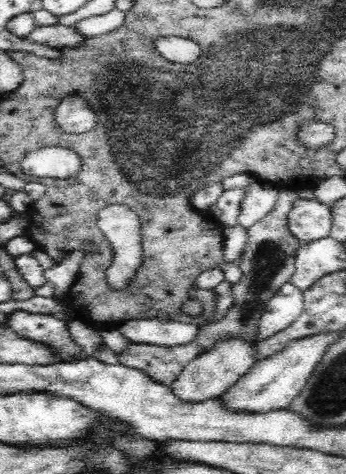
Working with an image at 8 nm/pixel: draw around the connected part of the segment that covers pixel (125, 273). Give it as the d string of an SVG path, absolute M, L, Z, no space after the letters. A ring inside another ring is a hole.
M110 204L107 208L102 208L99 211L97 219L98 227L103 231L103 235L115 252L113 264L108 266L105 271L107 282L113 290L125 290L133 282L136 270L143 264L139 216L127 205Z

